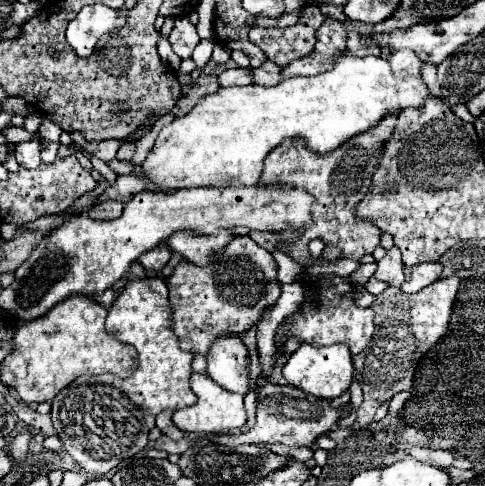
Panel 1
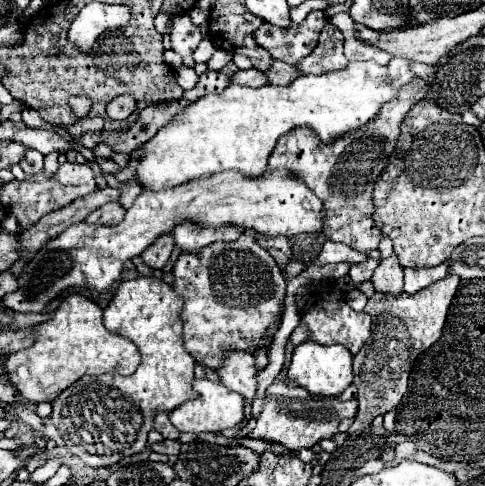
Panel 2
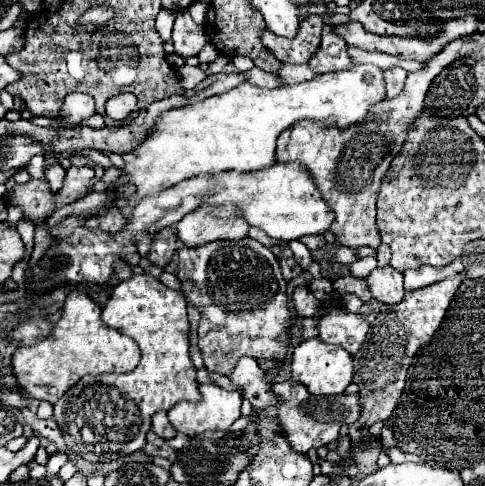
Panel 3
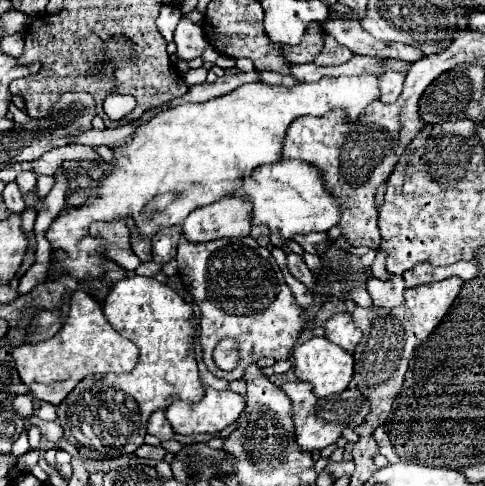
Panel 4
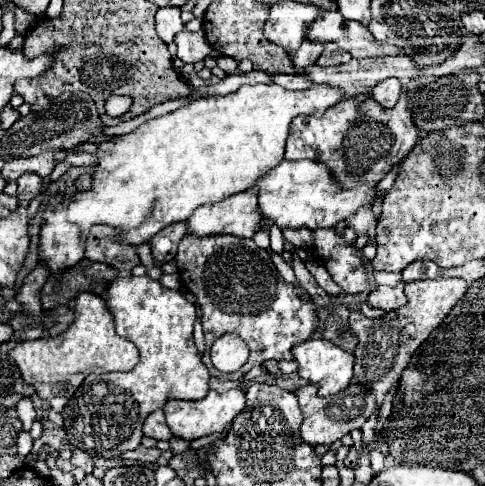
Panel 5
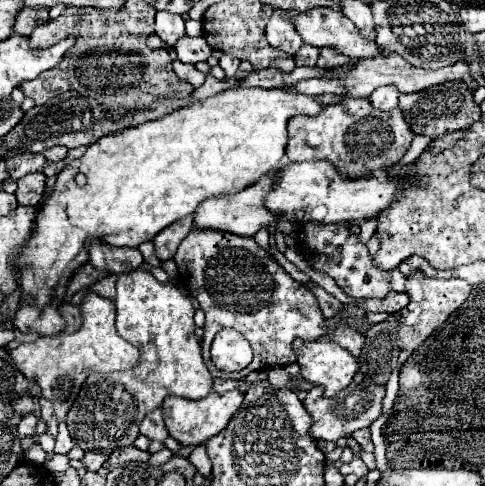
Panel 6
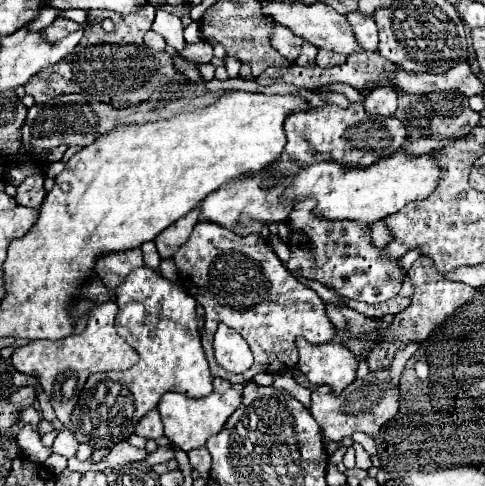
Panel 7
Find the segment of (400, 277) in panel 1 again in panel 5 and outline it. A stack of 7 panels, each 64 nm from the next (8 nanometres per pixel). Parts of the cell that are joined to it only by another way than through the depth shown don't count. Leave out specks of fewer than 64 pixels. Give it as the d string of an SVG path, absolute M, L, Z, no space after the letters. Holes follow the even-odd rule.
M400 282L400 284L396 284L396 286L376 286L376 288L368 294L368 304L370 304L372 308L382 308L382 310L386 310L386 312L404 306L404 304L406 304L404 282Z

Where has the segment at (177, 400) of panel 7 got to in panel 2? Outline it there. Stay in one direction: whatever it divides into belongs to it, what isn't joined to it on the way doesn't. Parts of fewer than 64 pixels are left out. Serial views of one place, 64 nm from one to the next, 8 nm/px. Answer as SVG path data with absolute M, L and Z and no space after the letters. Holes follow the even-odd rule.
M196 378L194 390L198 392L198 398L192 402L184 402L176 410L170 412L170 422L180 432L222 432L226 428L234 428L244 420L244 398L220 382L212 382L208 378Z

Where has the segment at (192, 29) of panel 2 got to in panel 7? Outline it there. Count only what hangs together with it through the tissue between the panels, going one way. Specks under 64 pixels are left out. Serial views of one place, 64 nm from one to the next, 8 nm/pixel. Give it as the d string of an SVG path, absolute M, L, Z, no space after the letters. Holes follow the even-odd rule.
M200 40L200 42L194 42L194 44L186 44L184 50L180 52L180 56L184 60L192 60L196 64L204 64L204 62L212 60L212 46L206 40Z

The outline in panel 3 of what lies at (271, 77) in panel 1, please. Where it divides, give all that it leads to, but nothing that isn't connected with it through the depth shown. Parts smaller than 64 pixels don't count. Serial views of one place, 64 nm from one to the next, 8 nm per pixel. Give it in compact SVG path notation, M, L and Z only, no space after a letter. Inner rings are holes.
M282 64L276 76L280 78L282 86L292 86L302 80L310 80L316 72L308 64Z

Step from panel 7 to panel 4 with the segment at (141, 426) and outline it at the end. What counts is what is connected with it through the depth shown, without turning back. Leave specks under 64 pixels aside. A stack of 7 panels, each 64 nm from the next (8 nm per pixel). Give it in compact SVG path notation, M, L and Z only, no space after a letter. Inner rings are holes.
M158 410L158 412L154 412L154 414L150 416L148 434L154 434L154 436L160 438L160 440L170 440L170 438L174 438L174 430L172 430L172 426L168 424L168 420L166 420L166 416L164 416L162 410Z

